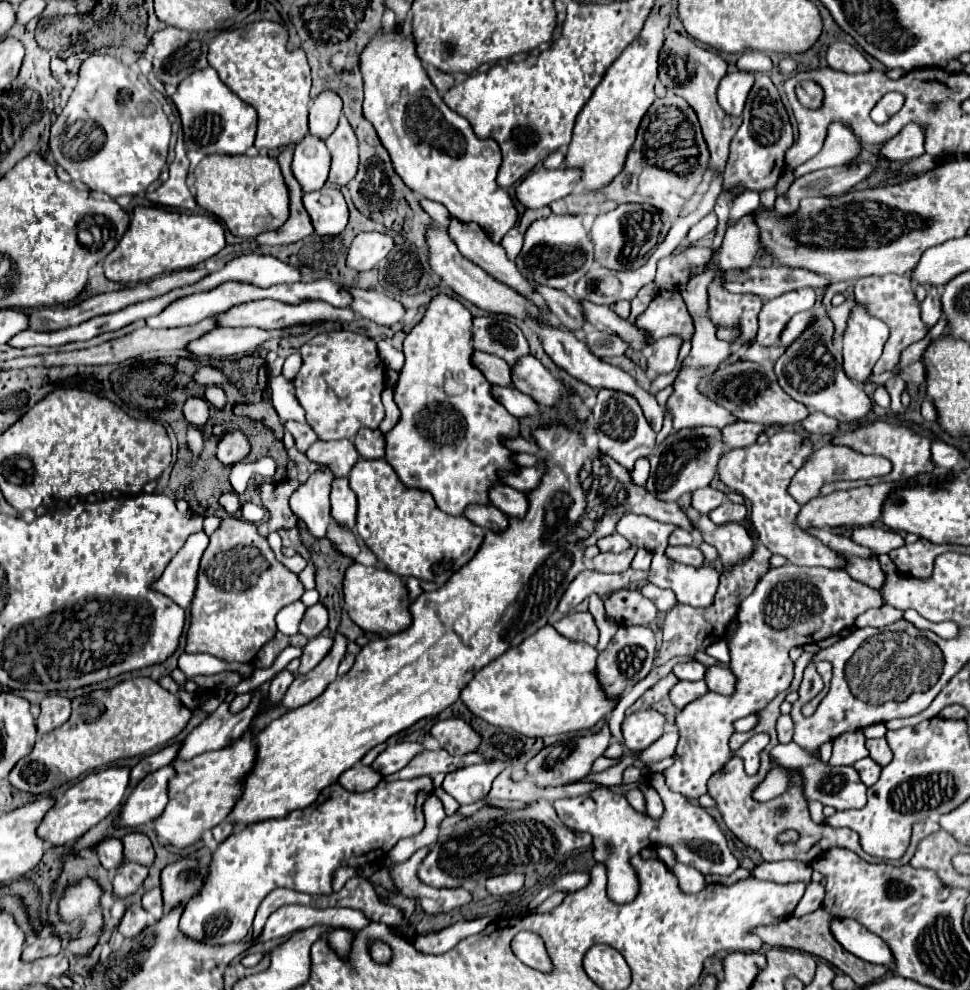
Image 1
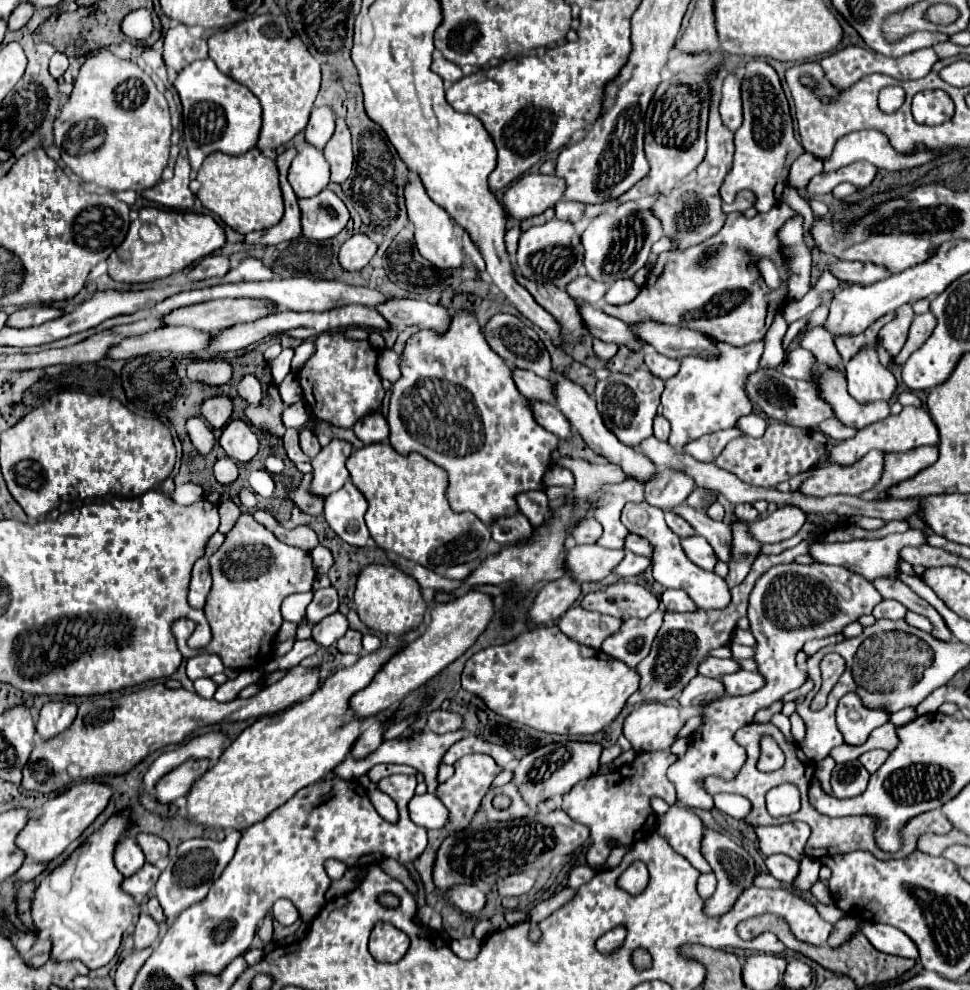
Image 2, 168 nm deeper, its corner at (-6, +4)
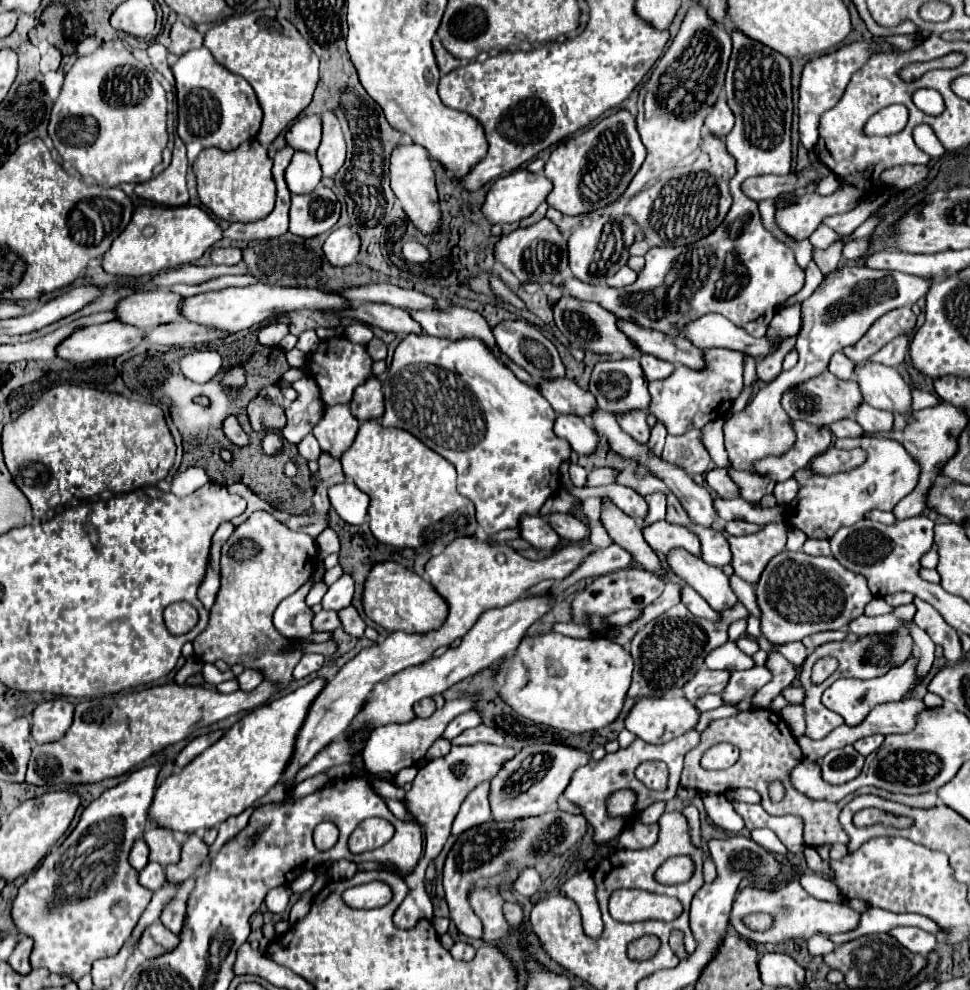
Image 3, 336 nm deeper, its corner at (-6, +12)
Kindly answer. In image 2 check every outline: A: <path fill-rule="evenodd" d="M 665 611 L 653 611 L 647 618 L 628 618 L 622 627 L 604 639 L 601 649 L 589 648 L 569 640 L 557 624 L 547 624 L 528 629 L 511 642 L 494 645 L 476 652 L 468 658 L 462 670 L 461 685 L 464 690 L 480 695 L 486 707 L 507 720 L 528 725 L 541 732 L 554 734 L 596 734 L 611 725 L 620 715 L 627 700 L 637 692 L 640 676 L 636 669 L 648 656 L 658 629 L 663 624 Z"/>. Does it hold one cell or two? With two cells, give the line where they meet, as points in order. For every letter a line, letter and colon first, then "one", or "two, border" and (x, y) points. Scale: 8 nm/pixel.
A: two, border (600, 649), (618, 659), (635, 668)

